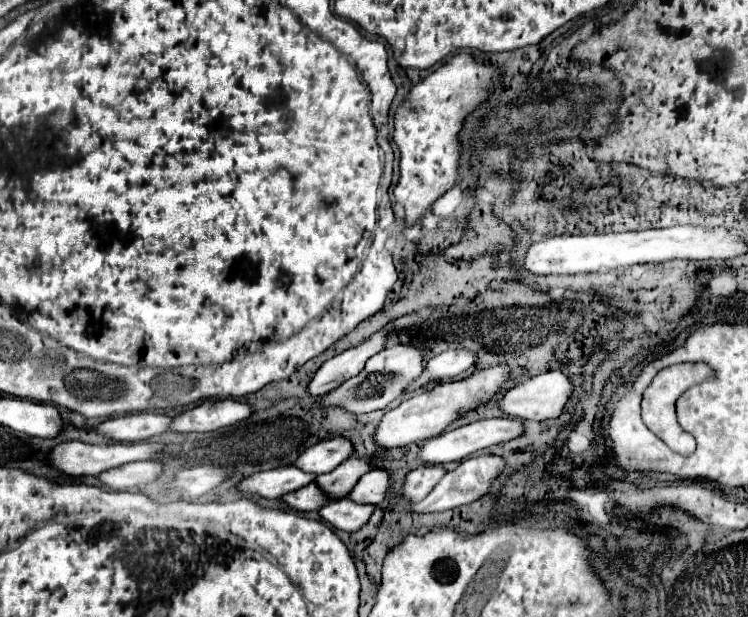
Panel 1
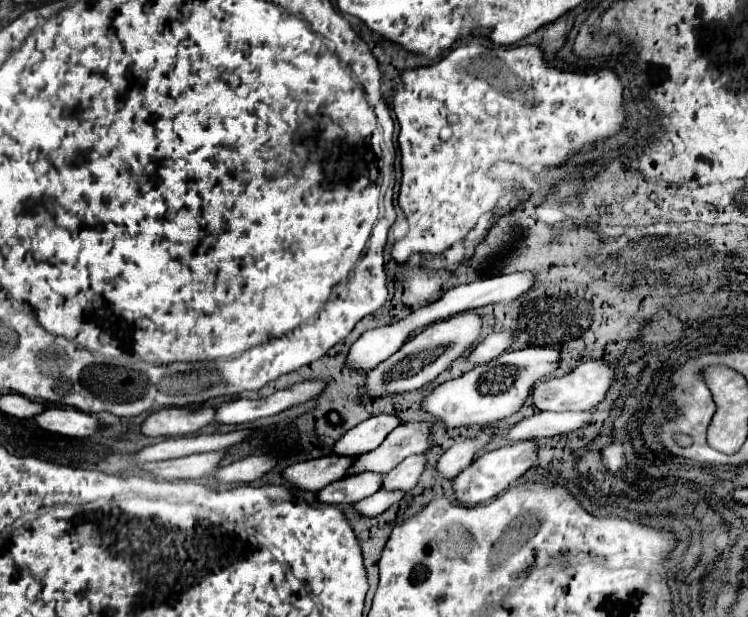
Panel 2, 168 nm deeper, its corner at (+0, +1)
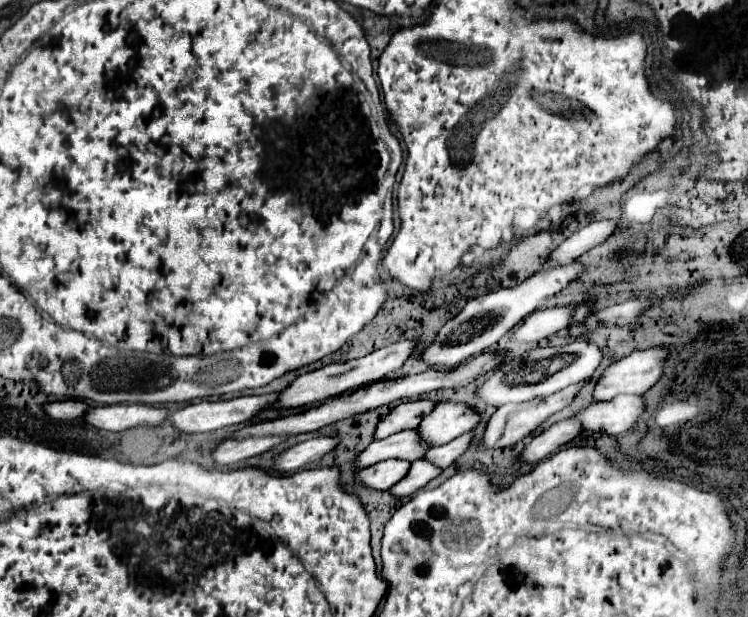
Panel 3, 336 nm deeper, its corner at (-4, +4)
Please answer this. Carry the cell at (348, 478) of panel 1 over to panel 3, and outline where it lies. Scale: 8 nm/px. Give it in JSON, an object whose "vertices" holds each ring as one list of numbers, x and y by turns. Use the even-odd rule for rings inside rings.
{"vertices":[[440,403,426,419,422,419,418,429,422,431,422,437,430,439,430,445,436,447,472,431,480,419,480,413,466,403]]}

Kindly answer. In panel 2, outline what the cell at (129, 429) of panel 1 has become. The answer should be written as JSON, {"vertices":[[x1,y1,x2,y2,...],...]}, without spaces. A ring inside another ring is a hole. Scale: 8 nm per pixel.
{"vertices":[[162,408,152,412,140,426,144,436,188,436,212,422,212,408]]}

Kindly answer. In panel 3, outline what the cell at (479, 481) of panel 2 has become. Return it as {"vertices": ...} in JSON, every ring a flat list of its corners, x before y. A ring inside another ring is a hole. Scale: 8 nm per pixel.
{"vertices":[[564,419,560,423,554,423,546,431,542,431,538,437,532,439,532,443,524,449,524,461,538,463,550,453,558,451,562,445,572,443,582,433,582,423,576,419]]}

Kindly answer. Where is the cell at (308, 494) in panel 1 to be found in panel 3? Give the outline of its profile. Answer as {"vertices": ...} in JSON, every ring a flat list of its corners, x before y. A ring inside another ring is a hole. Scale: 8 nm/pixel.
{"vertices":[[386,459,374,463,374,467,366,467,358,473,358,481,368,487,376,487,378,491,388,491,392,485,402,481,410,469,408,461,402,459]]}

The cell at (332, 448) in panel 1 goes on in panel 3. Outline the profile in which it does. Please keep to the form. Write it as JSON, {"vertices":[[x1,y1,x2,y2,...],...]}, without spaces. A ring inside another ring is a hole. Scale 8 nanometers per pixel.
{"vertices":[[416,399,416,401,404,401,390,409,390,415,378,423,376,439,384,439,388,435,394,435,404,429,414,429,422,421,424,415,428,415,436,407,434,401,428,399]]}

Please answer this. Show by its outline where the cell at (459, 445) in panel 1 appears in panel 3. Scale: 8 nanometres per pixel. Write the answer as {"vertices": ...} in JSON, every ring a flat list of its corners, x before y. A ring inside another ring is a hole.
{"vertices":[[618,395,610,401,600,401,578,413,574,419,582,419,584,431,600,431,608,435,620,435,630,431,646,409,640,395]]}

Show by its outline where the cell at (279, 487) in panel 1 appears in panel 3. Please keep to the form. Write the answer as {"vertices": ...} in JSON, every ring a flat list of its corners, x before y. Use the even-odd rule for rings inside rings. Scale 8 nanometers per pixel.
{"vertices":[[406,429,368,445,368,449,362,451,362,455,356,459,356,467,364,469,392,457,416,461,416,459,422,459,422,455,426,455,428,449,430,445,422,439,422,435,416,429]]}

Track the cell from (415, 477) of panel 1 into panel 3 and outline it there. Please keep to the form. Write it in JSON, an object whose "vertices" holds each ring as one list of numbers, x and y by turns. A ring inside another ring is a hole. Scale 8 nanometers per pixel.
{"vertices":[[590,377,582,379,580,383,574,383,574,385,566,387,562,391,556,391,548,397,536,397,536,399,530,399,530,401,524,401,524,403,508,403,508,405,498,407,498,411,488,419,488,425,486,425,486,431,484,431,484,437,482,437,482,447,508,447,508,445,514,445,528,435,532,435,550,415,568,407,588,381,590,381]]}

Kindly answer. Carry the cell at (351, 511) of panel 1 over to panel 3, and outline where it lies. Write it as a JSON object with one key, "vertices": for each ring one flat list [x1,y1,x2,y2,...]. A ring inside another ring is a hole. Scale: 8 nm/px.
{"vertices":[[418,459,412,463,406,479,402,479,402,483,398,483,398,487,392,487,390,491,394,491,394,495,398,495,398,499,408,497,408,495,416,493,418,489,422,489,426,483,430,483,440,473,442,473,442,469,436,467,432,461]]}

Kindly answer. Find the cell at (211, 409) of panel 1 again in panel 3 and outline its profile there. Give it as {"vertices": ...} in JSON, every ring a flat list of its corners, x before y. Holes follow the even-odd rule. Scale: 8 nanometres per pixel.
{"vertices":[[398,341,398,343,392,343,388,347,382,347,366,357,360,357,360,359,354,359,354,361,346,361,346,363,332,363,332,365,326,365,326,367,320,367,316,371,310,371,310,373,304,373,300,375,288,389,282,391,276,407,302,407,302,405,314,405,314,403,320,403,320,401,326,401,330,397,338,397,346,391,352,391,352,389,358,389,358,387,364,387,364,385,370,385,370,383,376,383,380,379,384,379,386,375,398,371,410,357,412,353,416,351,418,347,418,341]]}

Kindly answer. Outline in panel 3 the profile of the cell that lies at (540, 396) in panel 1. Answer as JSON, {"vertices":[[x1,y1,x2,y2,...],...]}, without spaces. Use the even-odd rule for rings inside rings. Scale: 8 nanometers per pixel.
{"vertices":[[650,347,644,351,634,351,628,357,612,363,594,389,594,399,610,401,616,395,644,395,654,387,662,373,668,357,668,347]]}

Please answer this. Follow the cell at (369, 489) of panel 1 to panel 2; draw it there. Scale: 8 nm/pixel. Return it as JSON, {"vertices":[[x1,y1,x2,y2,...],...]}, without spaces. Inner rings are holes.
{"vertices":[[408,456,404,462,400,462,394,470,382,476,382,488,380,490,412,490,418,482,418,476,424,470,424,456]]}

